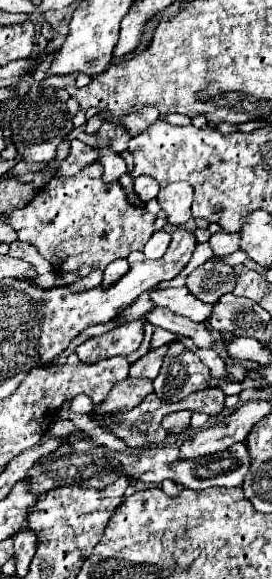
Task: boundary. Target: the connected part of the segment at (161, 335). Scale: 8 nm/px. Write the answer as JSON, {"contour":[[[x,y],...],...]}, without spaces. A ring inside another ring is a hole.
{"contour":[[[156,327],[155,332],[153,333],[152,340],[150,342],[150,347],[152,349],[161,347],[171,341],[176,339],[176,335],[167,331],[163,328]]]}

